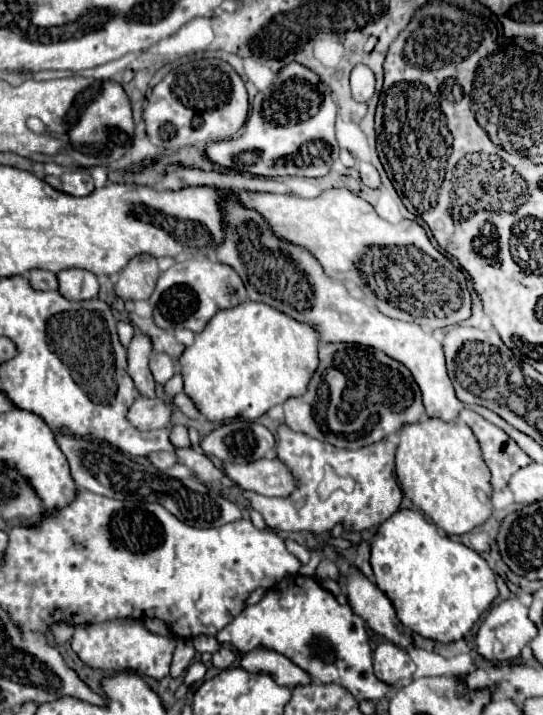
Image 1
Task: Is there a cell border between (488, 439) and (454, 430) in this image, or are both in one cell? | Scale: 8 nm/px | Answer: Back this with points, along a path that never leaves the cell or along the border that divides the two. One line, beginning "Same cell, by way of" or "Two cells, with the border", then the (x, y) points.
Two cells, with the border (458, 418), (471, 428), (479, 442), (483, 459), (491, 472), (490, 482), (492, 487)

